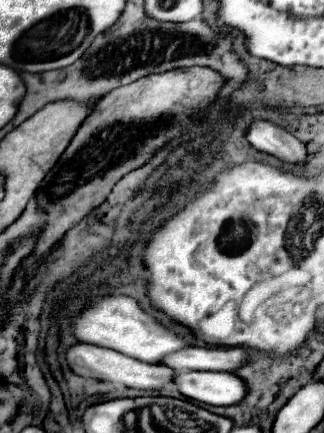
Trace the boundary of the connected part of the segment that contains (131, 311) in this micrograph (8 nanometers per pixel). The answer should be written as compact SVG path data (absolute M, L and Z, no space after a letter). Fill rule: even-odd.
M106 296L92 308L86 308L74 324L74 334L80 342L96 344L104 348L112 348L120 354L126 354L130 358L142 360L142 362L162 362L164 356L170 356L172 352L178 352L186 348L186 340L176 336L172 330L168 330L162 322L152 318L142 310L142 306L128 296Z

